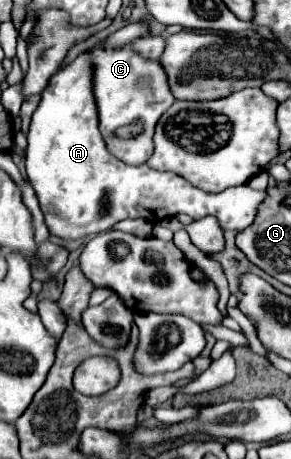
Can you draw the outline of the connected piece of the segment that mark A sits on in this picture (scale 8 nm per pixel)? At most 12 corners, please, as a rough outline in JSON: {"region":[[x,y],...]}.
{"region":[[91,61],[55,73],[25,155],[59,239],[177,213],[249,227],[267,191],[207,193],[127,165],[97,129]]}

